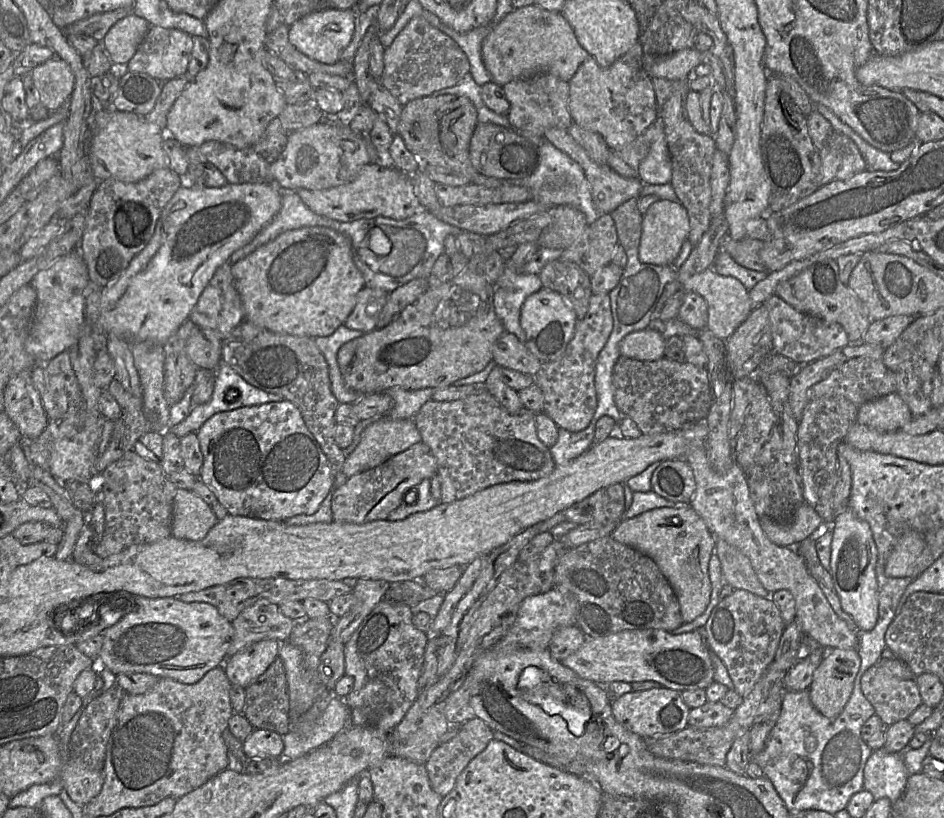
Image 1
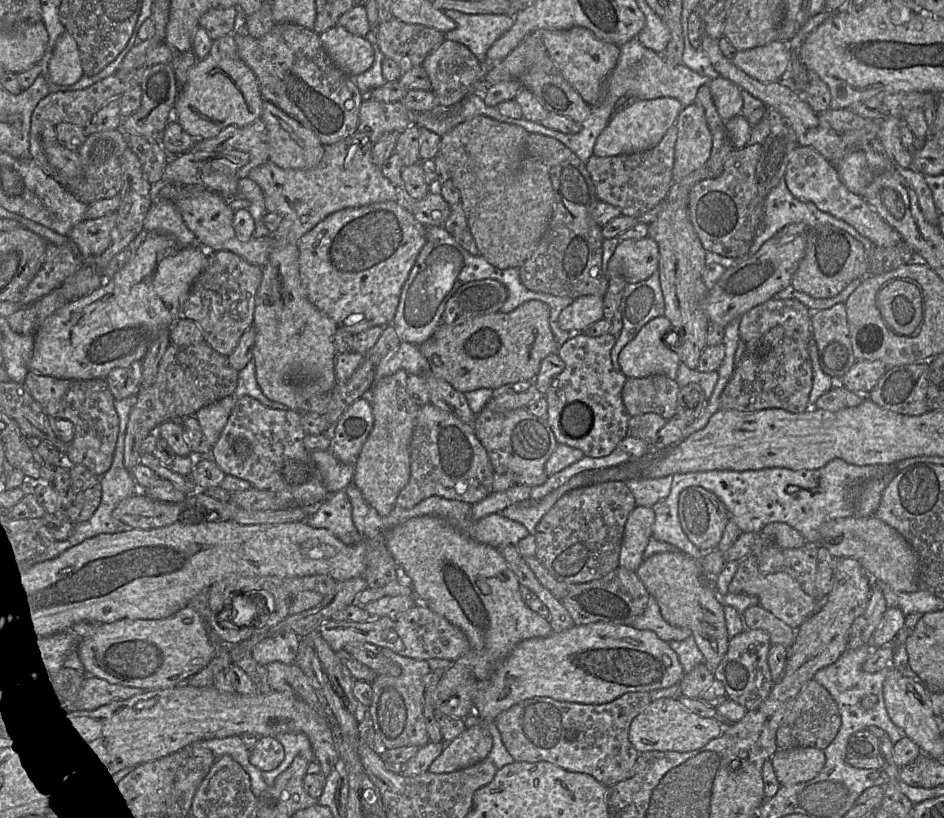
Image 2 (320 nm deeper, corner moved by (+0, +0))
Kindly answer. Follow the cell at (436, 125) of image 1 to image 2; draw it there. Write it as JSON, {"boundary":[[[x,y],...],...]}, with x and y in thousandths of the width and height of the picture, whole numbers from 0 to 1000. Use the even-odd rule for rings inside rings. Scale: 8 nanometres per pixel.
{"boundary":[[[505,141],[467,166],[465,189],[472,197],[477,220],[486,232],[488,252],[507,312],[529,329],[551,328],[563,314],[586,264],[589,238],[578,204],[555,193],[559,160],[553,155]]]}

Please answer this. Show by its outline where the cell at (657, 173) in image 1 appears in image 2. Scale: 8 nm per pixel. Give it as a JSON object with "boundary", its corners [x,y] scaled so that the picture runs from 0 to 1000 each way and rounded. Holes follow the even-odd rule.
{"boundary":[[[740,127],[724,132],[714,154],[718,165],[712,211],[714,222],[718,222],[747,202],[753,189],[755,166]]]}

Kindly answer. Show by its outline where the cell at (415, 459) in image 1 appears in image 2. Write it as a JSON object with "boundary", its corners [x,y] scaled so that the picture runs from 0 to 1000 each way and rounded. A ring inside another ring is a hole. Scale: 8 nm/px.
{"boundary":[[[458,493],[445,498],[434,540],[435,582],[419,610],[419,621],[434,622],[456,606],[466,606],[497,616],[522,603],[523,572],[501,520],[487,515]]]}

